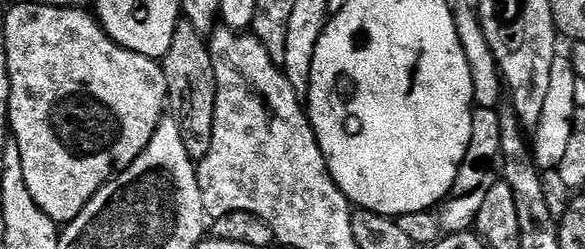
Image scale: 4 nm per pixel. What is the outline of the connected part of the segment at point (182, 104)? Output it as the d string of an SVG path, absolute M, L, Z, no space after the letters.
M180 20L179 26L173 31L173 43L169 43L169 51L161 58L161 64L167 84L170 116L175 118L185 151L192 161L198 163L209 155L209 143L213 143L213 115L217 99L208 38L201 36L193 28L193 23Z

